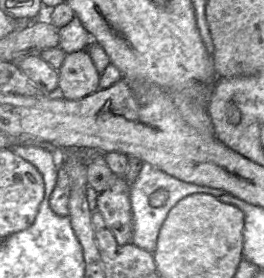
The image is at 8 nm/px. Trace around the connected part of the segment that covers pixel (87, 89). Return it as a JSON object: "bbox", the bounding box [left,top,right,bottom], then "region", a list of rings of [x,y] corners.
{"bbox":[58,50,99,100],"region":[[[87,50],[65,55],[58,72],[58,92],[67,100],[78,100],[99,89],[97,72]]]}

